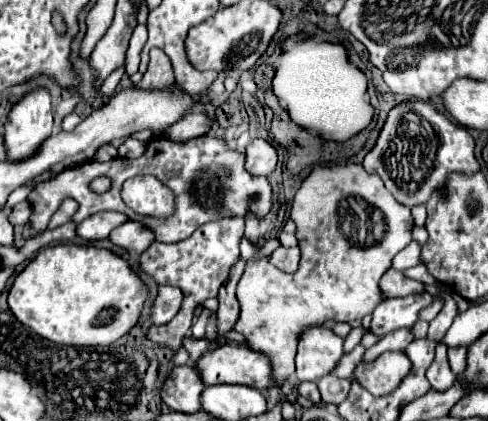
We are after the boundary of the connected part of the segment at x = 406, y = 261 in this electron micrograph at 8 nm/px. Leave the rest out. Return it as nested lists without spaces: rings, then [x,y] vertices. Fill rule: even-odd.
[[[409,243],[401,253],[395,255],[393,267],[397,271],[407,271],[407,269],[411,269],[415,265],[421,265],[421,249],[417,249],[417,245]]]

